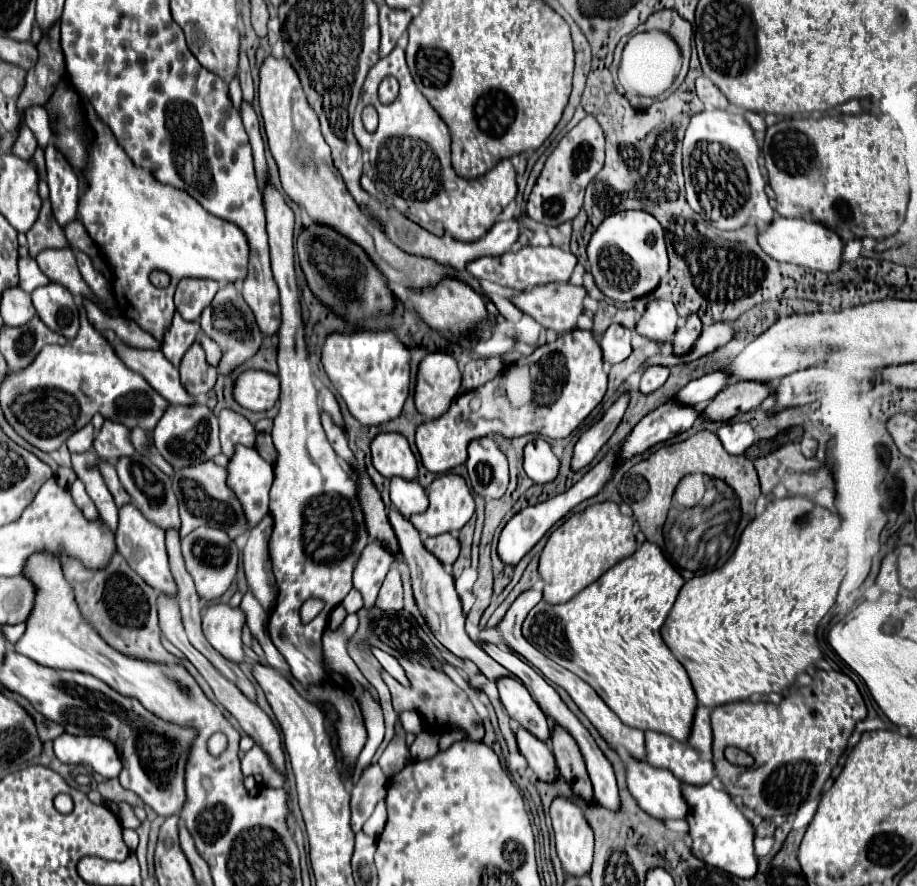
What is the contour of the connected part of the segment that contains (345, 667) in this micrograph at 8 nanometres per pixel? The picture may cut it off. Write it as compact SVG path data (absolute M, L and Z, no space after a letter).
M348 615L338 631L332 631L329 628L325 629L322 636L324 665L326 665L328 671L338 671L344 677L350 675L352 679L358 679L372 693L374 699L380 702L378 692L364 679L364 675L358 671L358 667L354 665L354 661L350 659L350 655L346 651L346 643L356 633L356 629L358 629L356 615Z

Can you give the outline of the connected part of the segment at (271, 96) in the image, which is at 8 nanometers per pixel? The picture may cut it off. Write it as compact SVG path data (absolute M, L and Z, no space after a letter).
M268 57L264 61L264 65L260 67L258 99L260 99L260 113L264 119L264 129L268 135L268 145L280 171L282 189L292 201L302 205L314 221L330 225L342 235L346 235L348 239L362 245L366 253L372 257L372 261L380 267L380 271L390 281L396 281L404 287L426 287L426 285L438 283L444 275L456 275L468 281L478 293L482 293L478 279L472 279L466 273L458 273L452 267L444 267L432 259L408 255L400 251L396 245L392 245L392 241L386 239L386 235L378 227L372 227L366 213L360 211L352 195L348 195L348 189L344 187L344 181L340 179L340 173L336 171L332 163L330 147L326 145L320 133L318 117L306 101L306 95L302 91L300 79L296 77L296 71L290 67L286 59Z

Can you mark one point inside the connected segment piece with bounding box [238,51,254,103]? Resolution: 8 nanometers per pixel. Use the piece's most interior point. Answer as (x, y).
(245, 78)

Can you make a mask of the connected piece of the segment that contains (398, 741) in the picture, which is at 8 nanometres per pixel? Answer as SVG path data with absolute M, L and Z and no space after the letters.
M398 713L396 725L394 725L394 737L392 737L392 741L388 743L388 747L384 749L384 753L380 755L378 765L382 767L382 771L384 771L386 777L392 777L392 775L396 775L398 771L402 771L402 767L404 767L408 761L410 761L410 751L408 751L408 745L406 745L406 731L404 731L404 727L402 727L400 713Z

